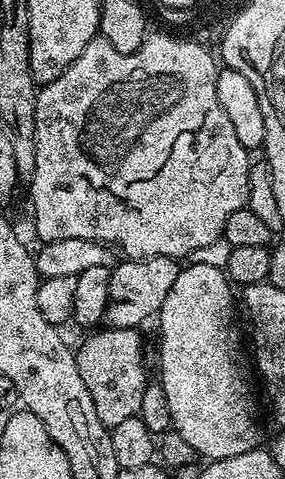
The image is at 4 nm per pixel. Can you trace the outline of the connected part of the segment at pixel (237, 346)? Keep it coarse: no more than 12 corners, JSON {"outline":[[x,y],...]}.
{"outline":[[179,271],[156,317],[172,428],[203,461],[259,447],[236,292]]}

